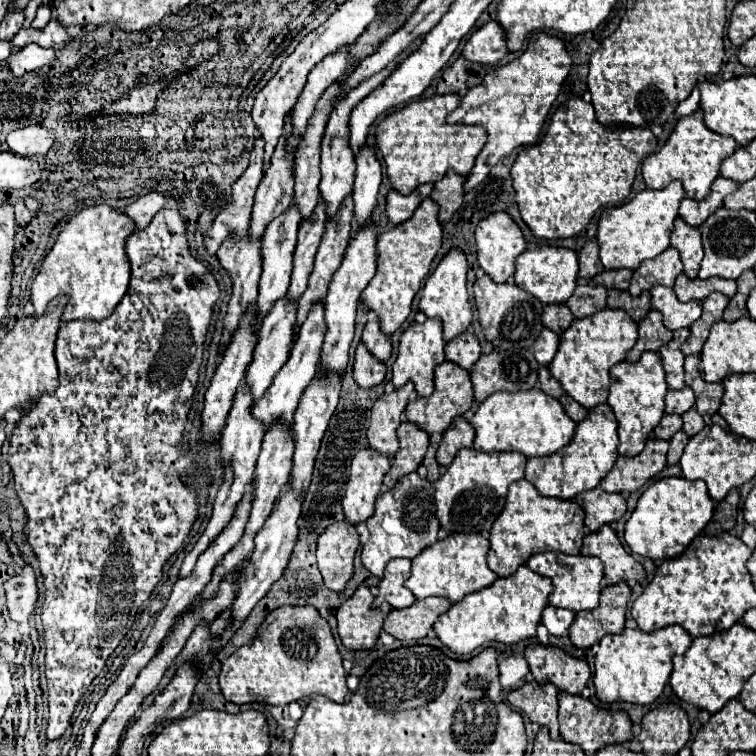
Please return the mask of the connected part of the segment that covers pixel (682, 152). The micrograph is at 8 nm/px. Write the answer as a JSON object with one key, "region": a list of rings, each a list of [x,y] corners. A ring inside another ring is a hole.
{"region":[[[697,110],[689,116],[679,118],[679,122],[675,124],[675,128],[673,128],[669,140],[665,142],[665,146],[659,152],[645,158],[643,168],[641,168],[645,184],[647,184],[647,188],[661,190],[669,182],[681,180],[683,188],[685,188],[685,194],[689,198],[695,198],[695,200],[699,198],[701,200],[701,198],[707,196],[707,190],[711,188],[713,180],[719,176],[721,160],[731,156],[735,152],[735,148],[737,148],[737,142],[731,136],[721,136],[721,134],[711,132],[705,126],[703,110]]]}

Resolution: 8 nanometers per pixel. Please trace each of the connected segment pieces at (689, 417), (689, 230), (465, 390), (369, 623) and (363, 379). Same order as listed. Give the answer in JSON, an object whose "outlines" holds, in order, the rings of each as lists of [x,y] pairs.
{"outlines":[[[[691,408],[683,414],[683,430],[687,432],[687,436],[695,436],[697,432],[703,430],[703,426],[705,426],[705,422],[695,408]]],[[[683,218],[675,220],[675,230],[671,234],[671,246],[679,250],[681,262],[685,266],[685,274],[695,278],[699,272],[699,262],[703,258],[701,232],[695,226],[689,226]]],[[[445,360],[435,368],[435,390],[429,398],[415,398],[407,404],[407,420],[419,424],[425,432],[445,432],[455,416],[461,416],[473,404],[473,384],[469,380],[469,372],[459,364]]],[[[365,584],[357,586],[351,598],[347,598],[337,610],[337,628],[343,646],[349,650],[371,648],[381,632],[381,622],[373,618],[373,594]]],[[[359,344],[355,352],[353,378],[361,388],[373,388],[385,378],[385,364],[375,360],[375,356],[371,356],[363,344]]]]}

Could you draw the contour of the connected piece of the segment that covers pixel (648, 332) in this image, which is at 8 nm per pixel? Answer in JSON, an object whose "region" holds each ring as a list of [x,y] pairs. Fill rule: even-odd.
{"region":[[[649,310],[649,314],[639,322],[639,338],[635,346],[627,352],[627,360],[629,362],[639,360],[645,350],[659,352],[659,348],[667,344],[671,336],[673,332],[663,328],[663,314],[659,310]]]}

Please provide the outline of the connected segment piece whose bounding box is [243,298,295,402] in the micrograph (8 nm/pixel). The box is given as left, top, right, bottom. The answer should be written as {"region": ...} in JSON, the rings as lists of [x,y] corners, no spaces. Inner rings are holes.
{"region":[[[287,298],[279,300],[279,304],[265,316],[265,320],[259,326],[259,338],[253,350],[253,360],[247,366],[247,374],[245,374],[245,388],[249,388],[249,394],[253,398],[253,402],[257,402],[271,386],[275,374],[283,368],[283,364],[289,358],[289,348],[291,348],[291,332],[295,326],[295,304],[287,304]]]}

